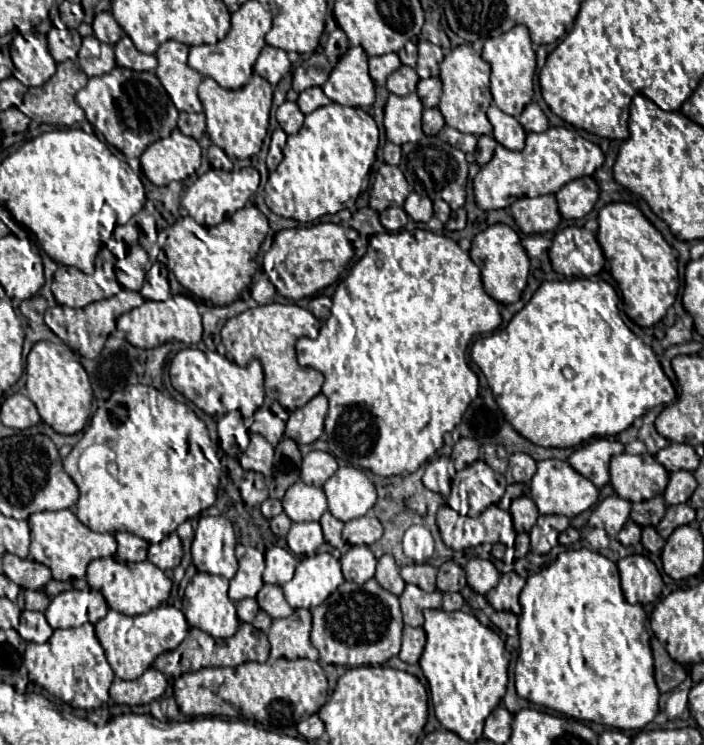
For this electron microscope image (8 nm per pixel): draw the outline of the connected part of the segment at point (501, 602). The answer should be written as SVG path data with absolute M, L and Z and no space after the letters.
M515 571L501 575L499 583L485 595L487 601L493 605L497 611L511 611L515 615L521 613L519 605L519 593L525 585L525 579L521 579Z

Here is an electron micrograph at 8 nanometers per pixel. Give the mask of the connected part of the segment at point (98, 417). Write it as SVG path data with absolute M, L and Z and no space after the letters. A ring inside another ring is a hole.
M127 385L123 391L113 393L103 407L99 407L83 435L83 439L73 447L73 451L63 459L65 471L71 475L75 485L79 487L79 501L75 505L75 515L83 525L97 533L119 533L131 531L133 535L159 543L169 533L173 533L183 521L201 515L209 509L217 499L219 475L221 471L217 448L212 443L207 427L185 403L179 403L171 397L161 395L157 389L147 385ZM95 443L109 445L117 455L117 477L110 474L81 475L77 469L79 455Z

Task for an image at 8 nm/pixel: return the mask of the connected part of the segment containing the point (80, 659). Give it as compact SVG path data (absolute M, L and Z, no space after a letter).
M85 623L75 629L57 629L43 645L27 643L23 664L29 671L29 679L45 687L51 695L63 699L73 708L97 709L109 699L109 685L113 683L113 669L107 663L103 647L95 637L93 625Z

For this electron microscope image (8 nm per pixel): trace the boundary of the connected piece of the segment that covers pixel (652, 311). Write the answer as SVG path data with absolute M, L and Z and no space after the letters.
M609 203L599 211L597 241L611 265L611 275L617 281L623 297L623 311L641 327L659 323L667 309L675 303L679 289L677 259L663 235L629 203Z

